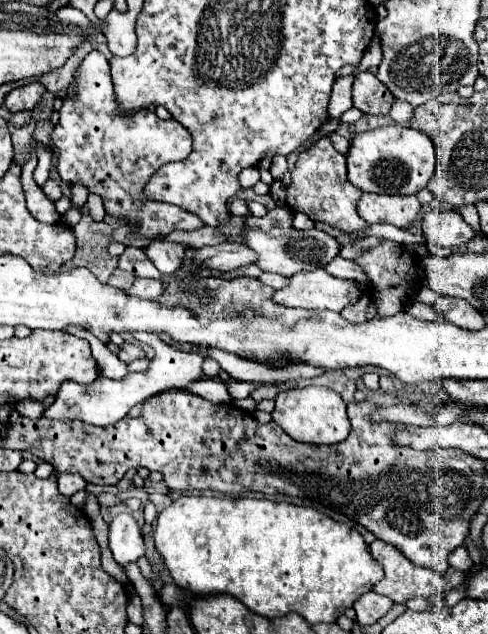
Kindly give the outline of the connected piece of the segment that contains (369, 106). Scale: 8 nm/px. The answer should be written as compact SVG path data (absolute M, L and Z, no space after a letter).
M369 71L355 75L353 83L353 105L367 115L387 115L395 97L387 87Z

